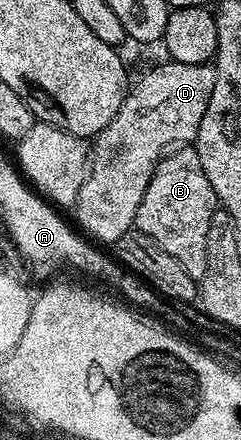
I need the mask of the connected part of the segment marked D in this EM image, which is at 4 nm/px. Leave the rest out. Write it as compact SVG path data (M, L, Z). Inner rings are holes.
M163 60L160 66L134 79L117 116L95 135L89 150L89 177L79 189L73 213L78 229L96 243L114 244L135 225L137 208L156 164L172 148L194 143L201 128L201 116L213 96L215 68L211 62L181 64Z

